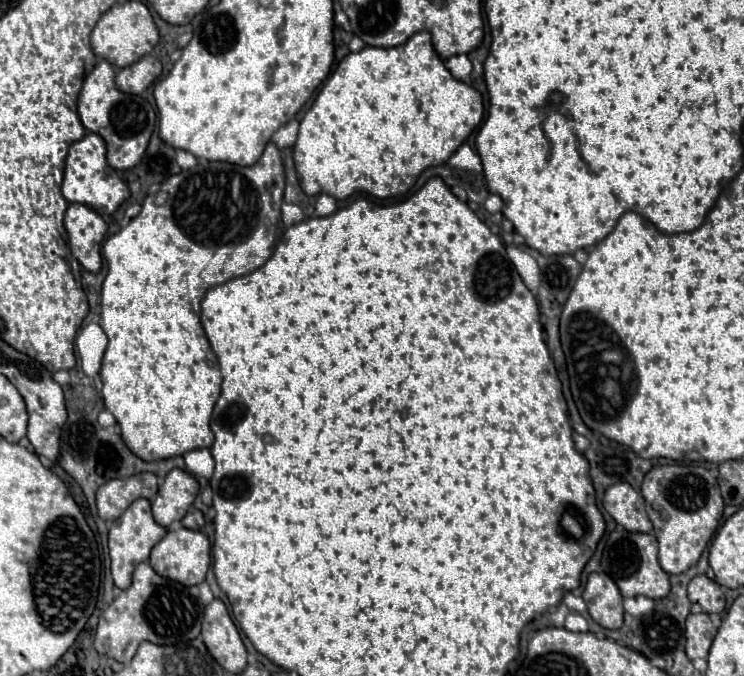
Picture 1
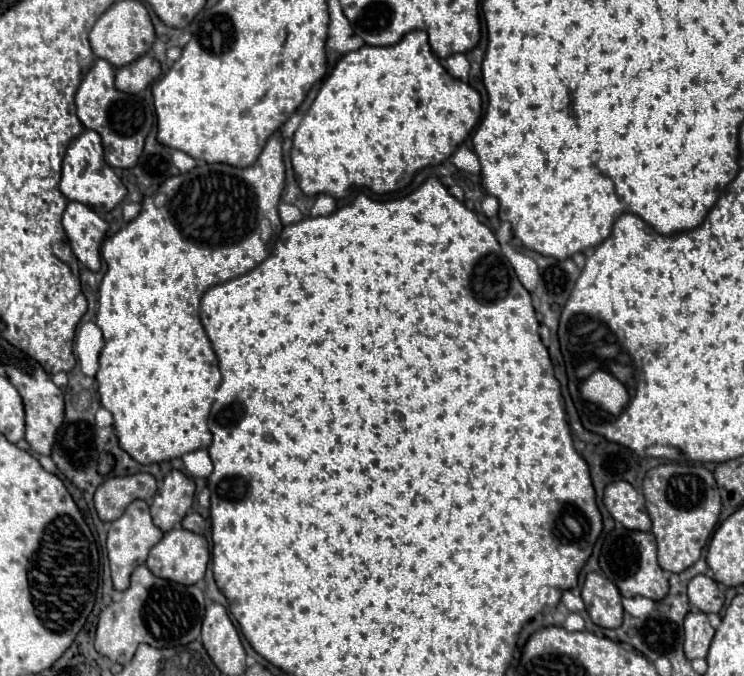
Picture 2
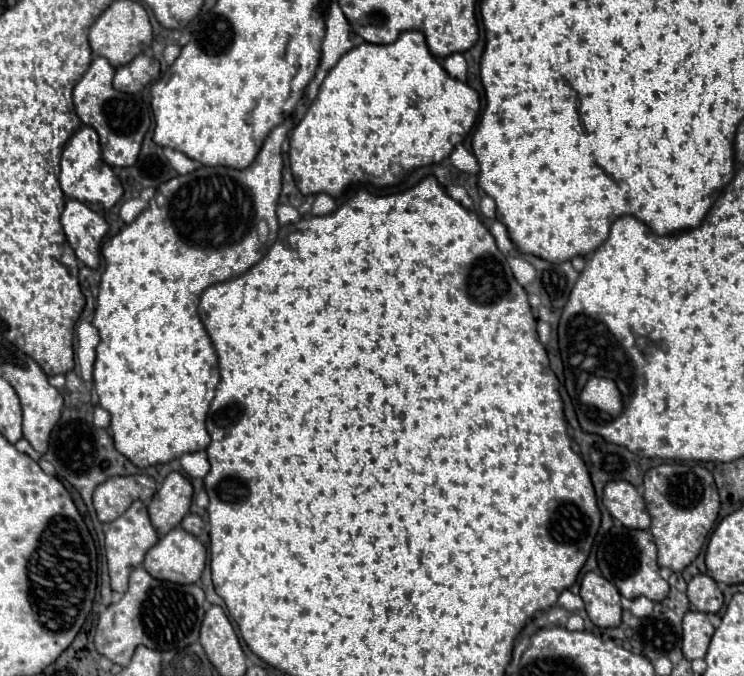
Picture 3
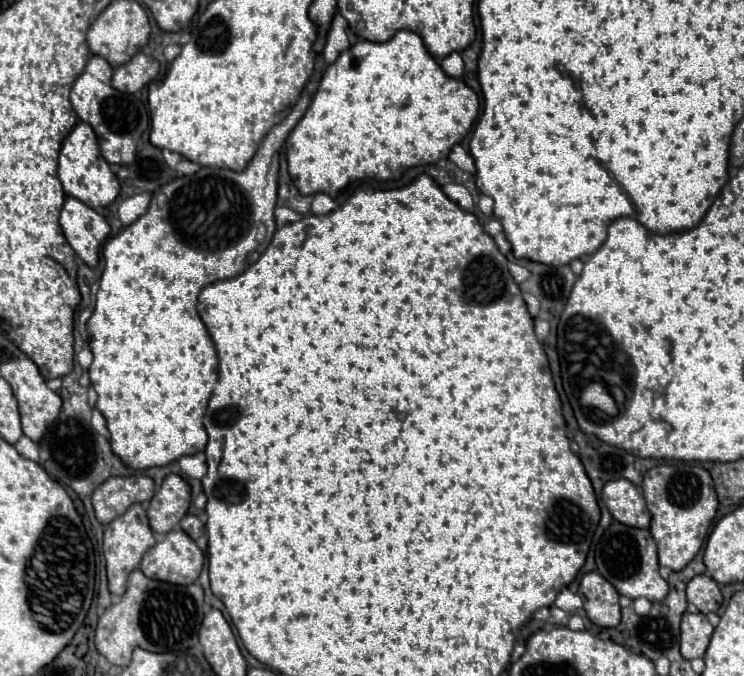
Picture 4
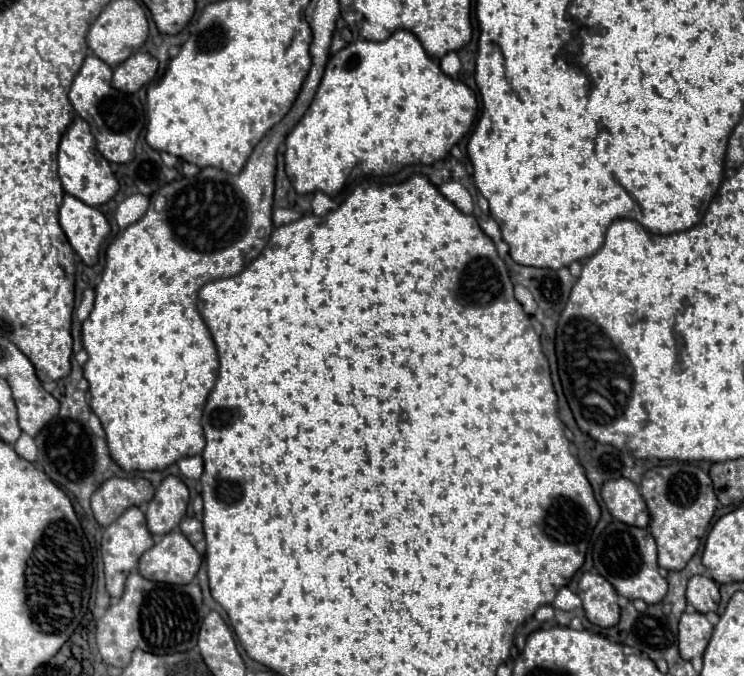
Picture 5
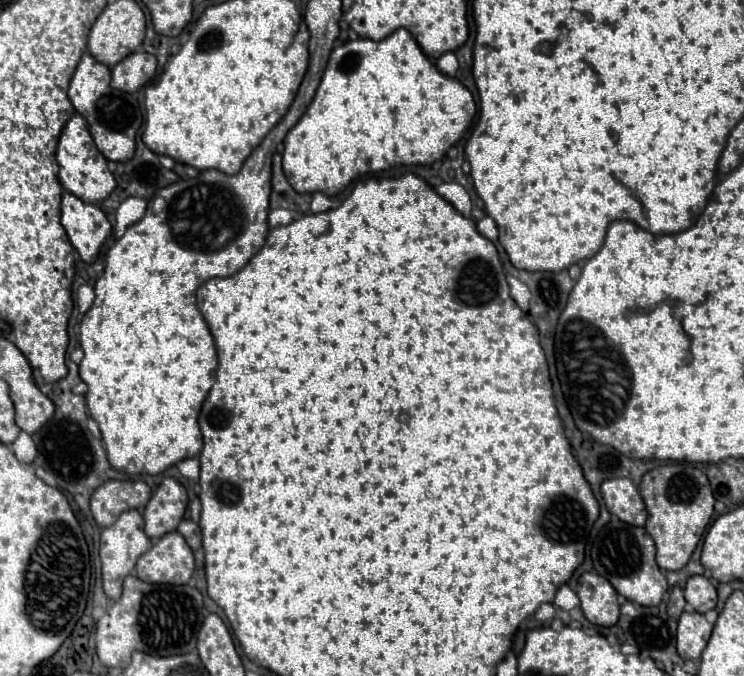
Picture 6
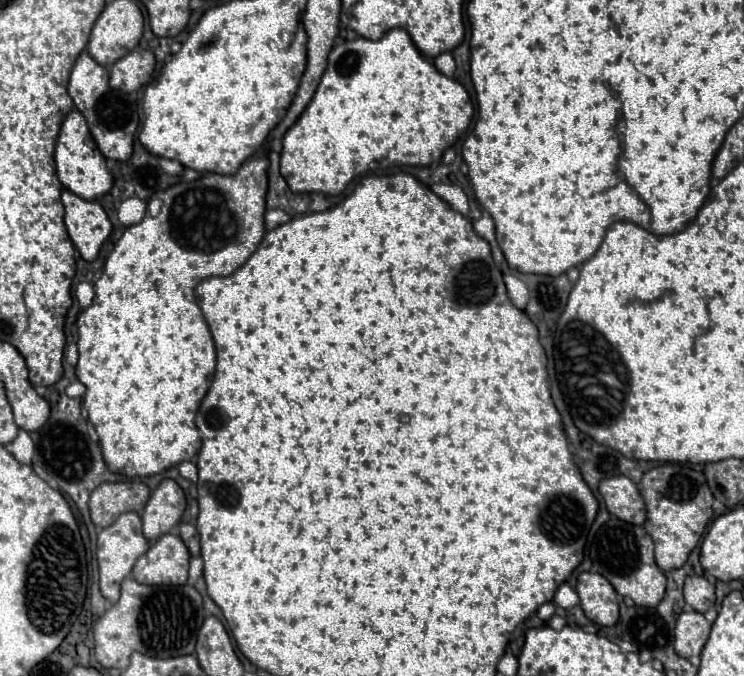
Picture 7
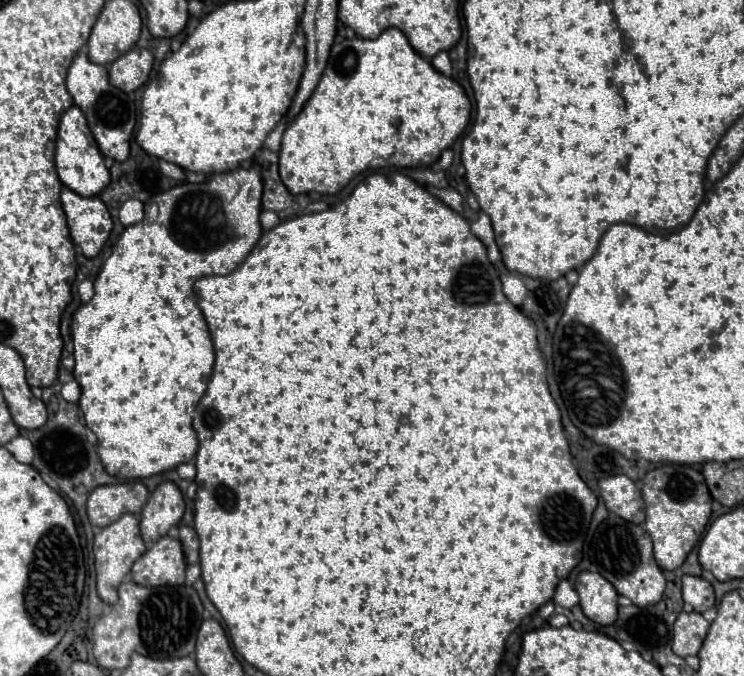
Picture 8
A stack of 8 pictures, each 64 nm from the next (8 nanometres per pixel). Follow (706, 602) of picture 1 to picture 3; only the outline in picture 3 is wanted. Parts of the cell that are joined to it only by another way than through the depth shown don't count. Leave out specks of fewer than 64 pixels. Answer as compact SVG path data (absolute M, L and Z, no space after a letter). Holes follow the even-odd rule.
M706 574L694 576L688 582L688 600L700 612L718 612L724 602L718 584Z

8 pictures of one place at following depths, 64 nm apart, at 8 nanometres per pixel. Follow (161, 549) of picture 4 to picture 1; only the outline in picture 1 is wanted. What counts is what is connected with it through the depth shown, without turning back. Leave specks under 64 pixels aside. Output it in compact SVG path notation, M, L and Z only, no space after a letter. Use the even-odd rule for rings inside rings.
M180 528L174 532L168 530L166 536L152 548L148 562L154 568L154 572L158 572L168 580L180 582L183 586L200 584L206 578L210 566L210 540L204 532L198 530L188 530L188 528Z

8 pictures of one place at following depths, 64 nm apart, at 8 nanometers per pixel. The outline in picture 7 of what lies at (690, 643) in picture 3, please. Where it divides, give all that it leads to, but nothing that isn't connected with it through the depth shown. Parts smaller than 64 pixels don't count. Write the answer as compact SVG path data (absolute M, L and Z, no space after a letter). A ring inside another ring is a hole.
M682 612L676 622L674 650L682 658L700 656L710 634L710 622L700 612Z

